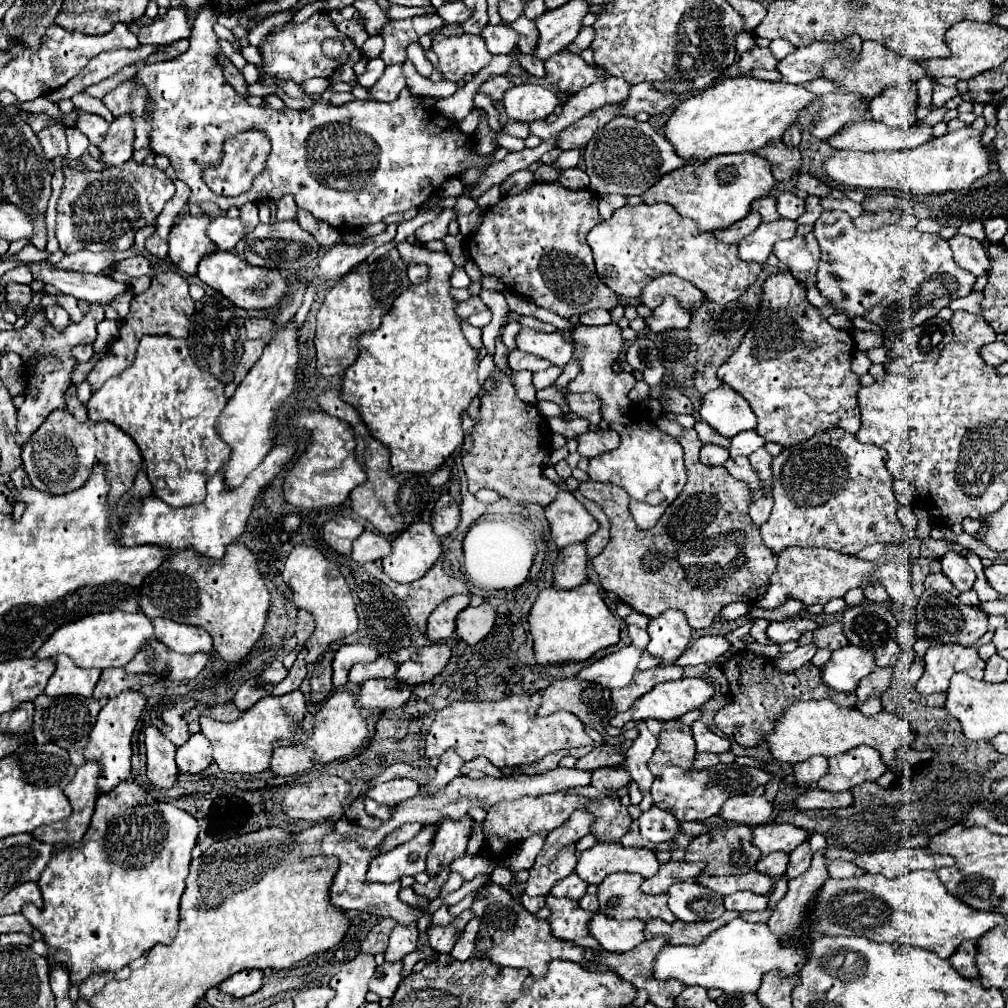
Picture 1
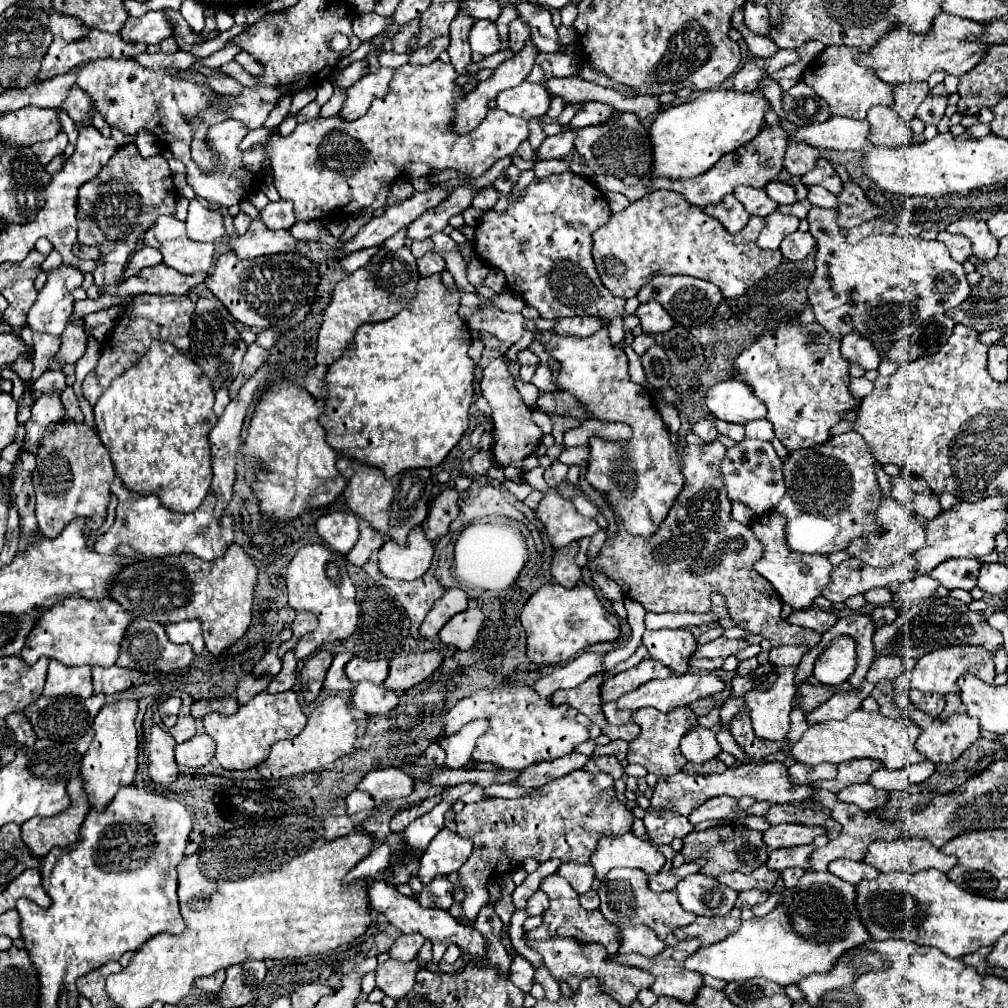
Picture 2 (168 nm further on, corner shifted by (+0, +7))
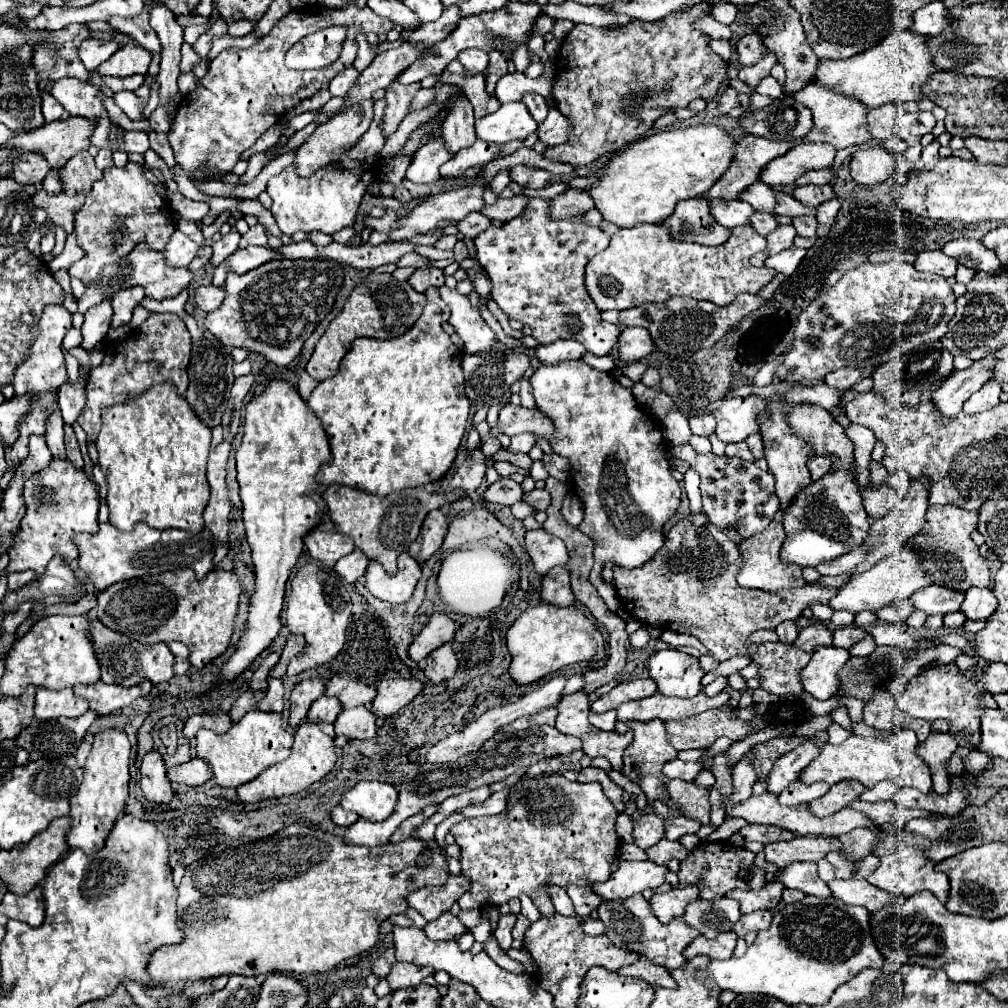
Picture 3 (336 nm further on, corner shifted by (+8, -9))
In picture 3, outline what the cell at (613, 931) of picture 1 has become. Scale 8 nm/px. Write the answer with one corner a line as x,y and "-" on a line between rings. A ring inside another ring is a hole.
640,956
634,964
630,966
622,966
618,970
618,974
626,974
626,976
636,976
636,978
642,978
646,980
648,984
656,984
656,986
664,986
664,988
676,988
676,982
674,978
670,976
670,972
664,968
664,966
658,966
654,962
650,962
648,958

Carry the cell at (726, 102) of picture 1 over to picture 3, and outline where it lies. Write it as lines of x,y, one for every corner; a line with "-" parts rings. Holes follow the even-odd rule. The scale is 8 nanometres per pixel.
718,124
658,130
614,156
604,166
608,172
590,188
590,194
604,220
620,228
632,228
638,222
658,224
674,212
680,200
696,198
710,190
728,170
734,154
736,136

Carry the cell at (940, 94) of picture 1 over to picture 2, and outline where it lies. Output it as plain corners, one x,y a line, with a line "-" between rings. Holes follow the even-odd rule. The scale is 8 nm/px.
938,84
934,90
930,90
926,100
920,104
916,116
924,122
924,126
928,124
936,126
942,120
946,106
948,106
948,94
944,90
944,84

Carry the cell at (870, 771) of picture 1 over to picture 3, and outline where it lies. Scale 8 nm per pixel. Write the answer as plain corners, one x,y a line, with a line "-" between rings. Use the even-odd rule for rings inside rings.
856,780
838,782
820,800
810,802
810,812
816,816
830,816
848,806
852,800
856,800
864,790
866,788

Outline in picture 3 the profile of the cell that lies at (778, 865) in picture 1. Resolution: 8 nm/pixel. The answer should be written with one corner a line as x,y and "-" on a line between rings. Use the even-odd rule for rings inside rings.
794,862
786,868
778,868
774,880
788,888
798,888
804,894
814,894
818,898
830,896
830,888
818,878
816,862

